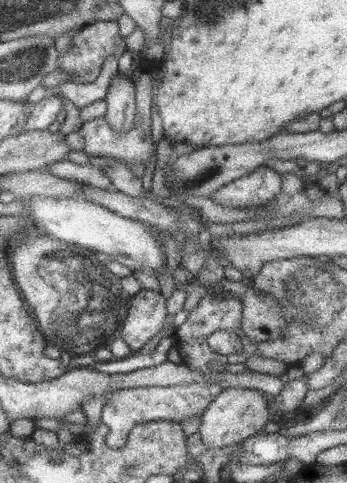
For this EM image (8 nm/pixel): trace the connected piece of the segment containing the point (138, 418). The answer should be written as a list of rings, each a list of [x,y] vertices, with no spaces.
[[[191,382],[182,386],[146,386],[118,389],[110,393],[109,401],[103,406],[101,422],[109,428],[104,441],[110,450],[119,450],[127,443],[127,438],[134,425],[150,421],[174,421],[197,417],[221,393],[223,386],[219,382]]]

